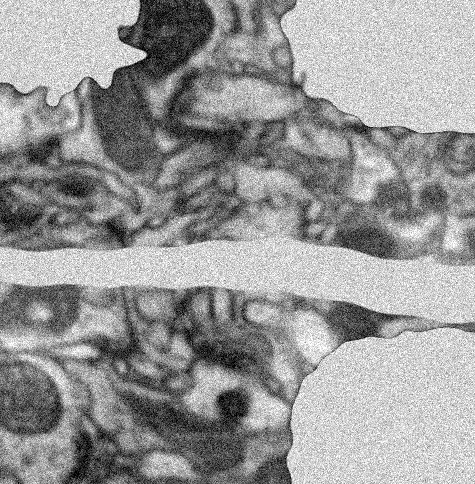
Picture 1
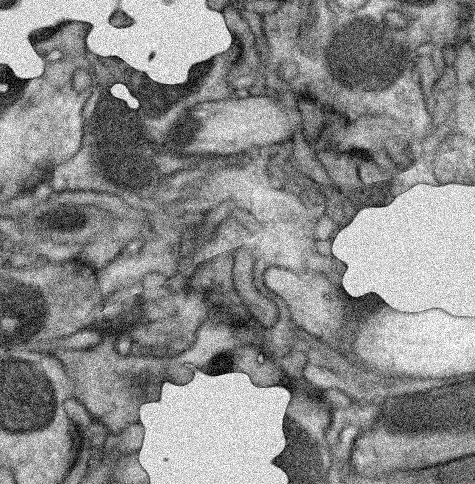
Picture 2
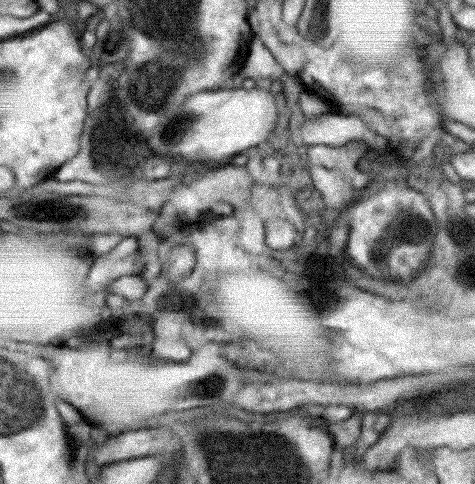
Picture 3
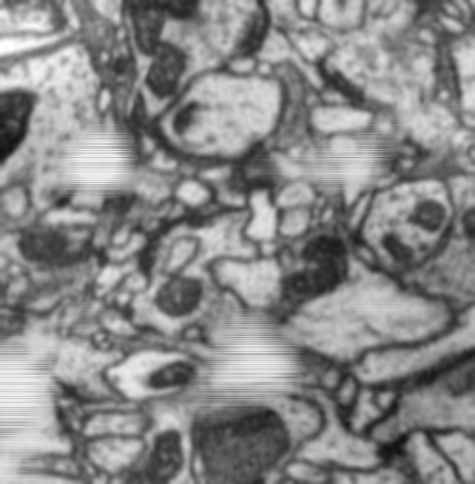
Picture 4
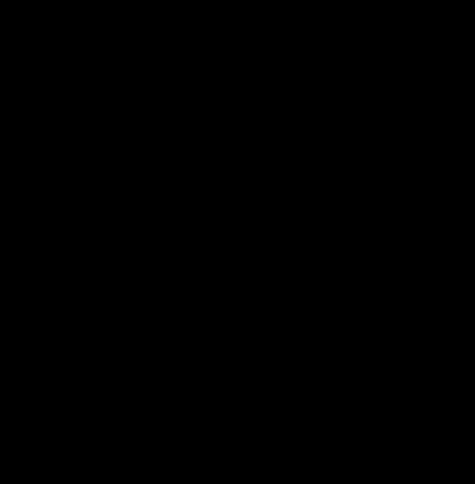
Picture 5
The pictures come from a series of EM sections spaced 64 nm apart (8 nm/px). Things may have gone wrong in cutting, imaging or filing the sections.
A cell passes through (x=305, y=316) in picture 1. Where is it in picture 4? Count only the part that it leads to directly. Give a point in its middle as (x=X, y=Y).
(x=259, y=282)

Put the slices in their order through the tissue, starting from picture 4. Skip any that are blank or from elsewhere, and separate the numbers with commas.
4, 3, 2, 1

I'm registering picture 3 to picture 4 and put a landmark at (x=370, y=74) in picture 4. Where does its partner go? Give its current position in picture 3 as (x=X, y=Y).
(x=349, y=81)

